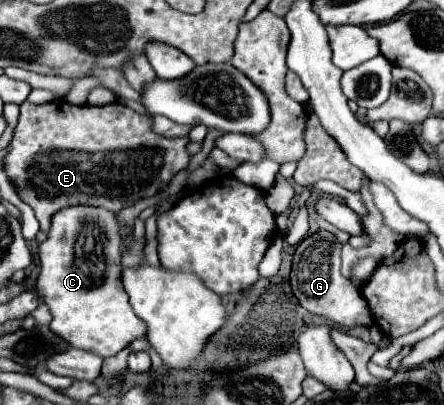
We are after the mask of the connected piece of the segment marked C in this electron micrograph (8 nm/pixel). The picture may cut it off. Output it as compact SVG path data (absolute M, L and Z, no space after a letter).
M68 207L52 217L52 229L48 239L40 243L40 275L36 289L52 313L50 329L54 335L62 337L76 349L92 351L102 359L120 353L134 339L146 335L144 321L136 317L128 303L128 295L120 283L120 255L122 255L122 235L118 233L118 223L114 213L100 207Z

